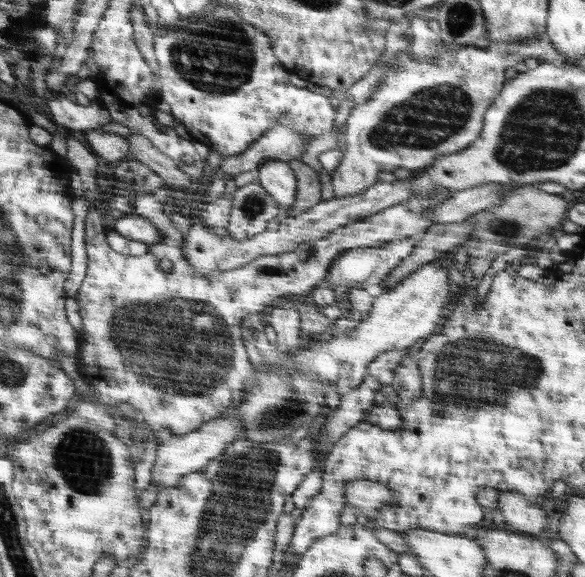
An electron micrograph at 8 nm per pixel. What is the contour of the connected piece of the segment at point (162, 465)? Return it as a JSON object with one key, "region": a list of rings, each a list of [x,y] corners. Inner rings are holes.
{"region":[[[235,416],[218,417],[203,423],[200,428],[183,435],[171,435],[157,446],[156,460],[150,470],[151,484],[159,488],[174,488],[183,476],[199,471],[210,460],[220,456],[224,449],[238,438],[242,438],[243,426]]]}

